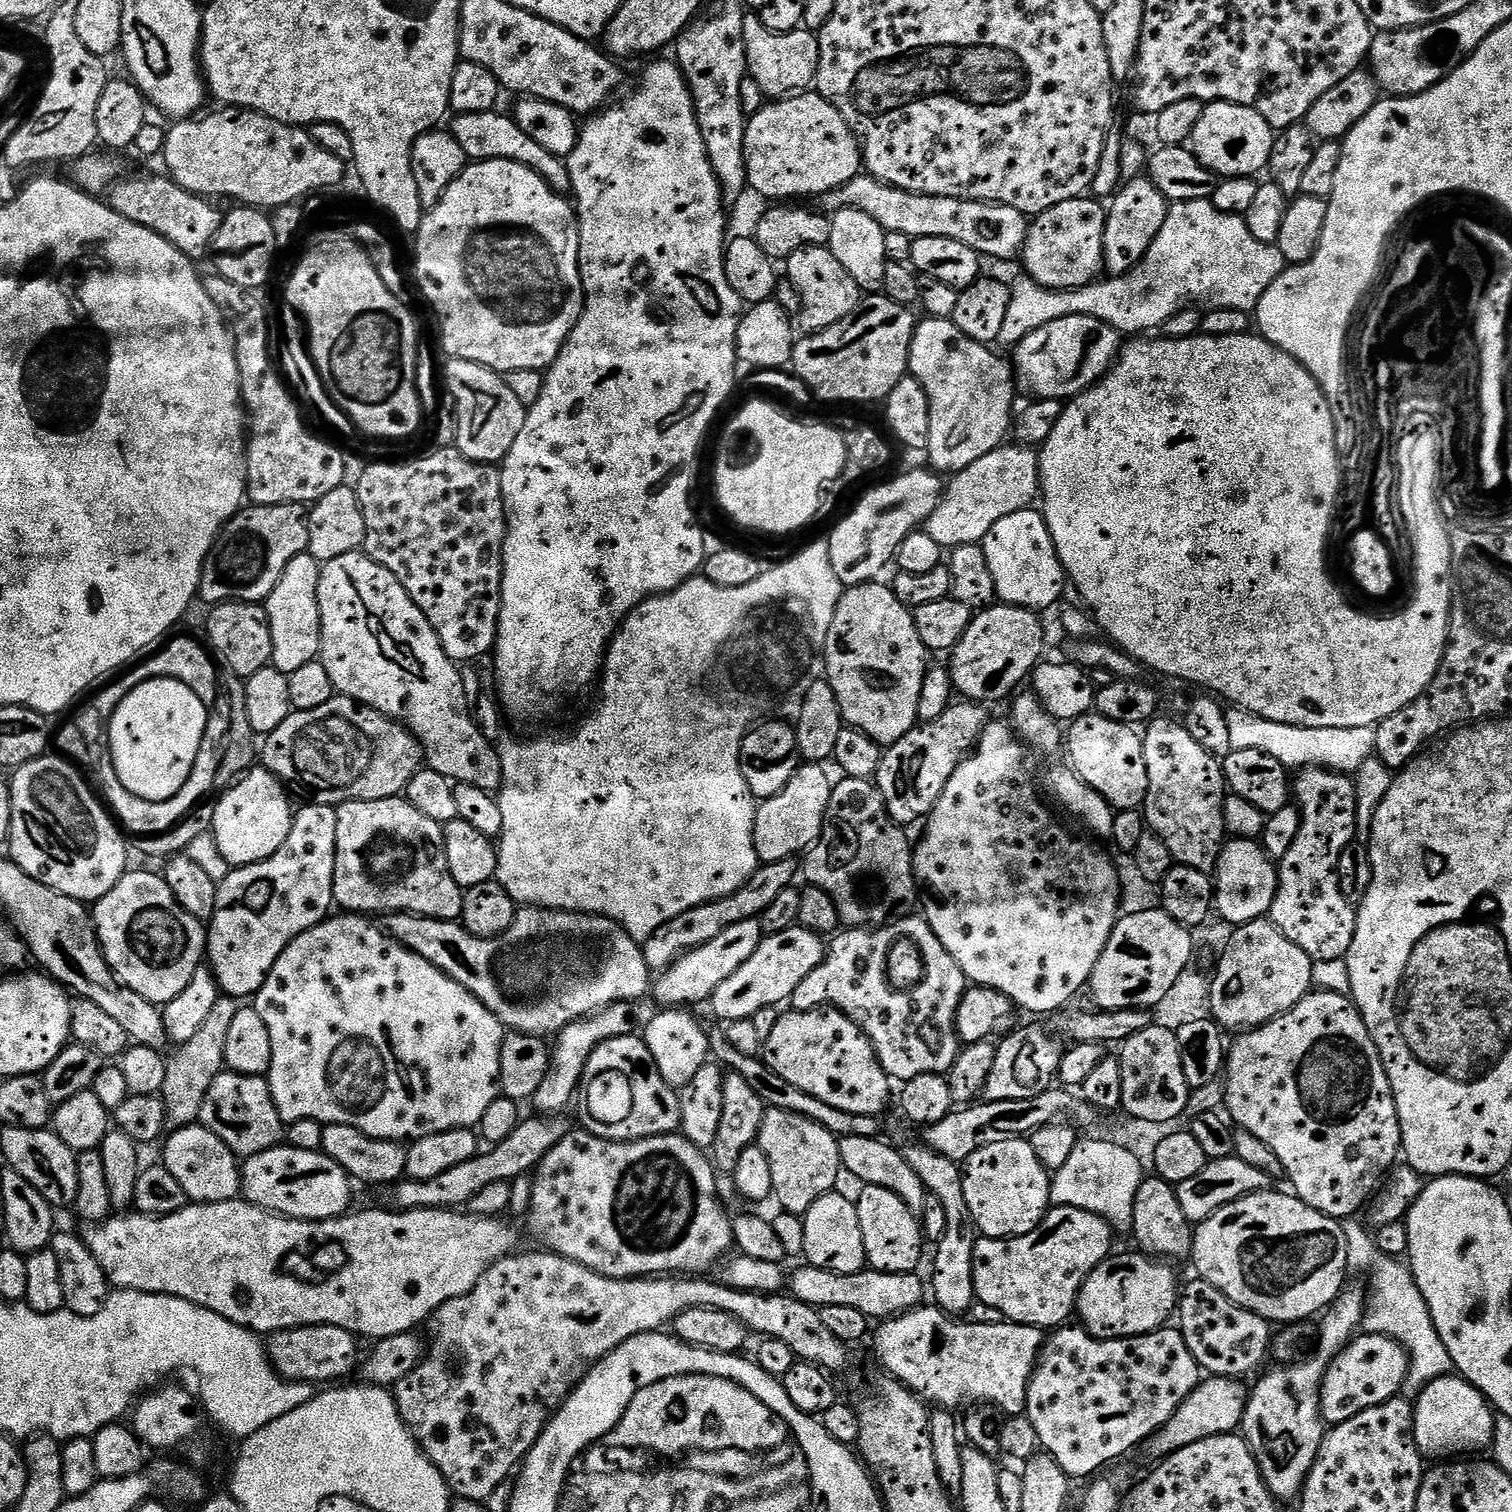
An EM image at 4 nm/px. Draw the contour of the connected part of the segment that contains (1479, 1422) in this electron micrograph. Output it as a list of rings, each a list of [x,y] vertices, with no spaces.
[[[1449,1374],[1419,1391],[1418,1400],[1414,1402],[1412,1433],[1420,1455],[1425,1459],[1448,1460],[1469,1454],[1476,1454],[1478,1450],[1489,1449],[1495,1441],[1496,1414],[1488,1400],[1473,1384],[1458,1374]]]

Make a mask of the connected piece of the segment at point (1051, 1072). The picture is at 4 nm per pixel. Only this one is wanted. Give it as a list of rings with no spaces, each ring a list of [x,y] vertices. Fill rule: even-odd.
[[[1032,1024],[1007,1033],[996,1044],[994,1066],[990,1078],[986,1078],[983,1099],[991,1100],[1024,1100],[1038,1098],[1040,1094],[1051,1089],[1060,1074],[1061,1041],[1051,1036],[1044,1028]]]

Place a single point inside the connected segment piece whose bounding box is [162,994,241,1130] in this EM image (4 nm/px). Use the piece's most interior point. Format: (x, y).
(195, 1064)

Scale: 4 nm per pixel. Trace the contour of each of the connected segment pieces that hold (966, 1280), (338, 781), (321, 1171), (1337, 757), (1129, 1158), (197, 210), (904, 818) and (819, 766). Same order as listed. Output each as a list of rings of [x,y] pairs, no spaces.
[[[923,1142],[917,1144],[908,1144],[902,1148],[902,1153],[906,1162],[908,1162],[914,1173],[918,1174],[924,1183],[927,1191],[942,1202],[942,1210],[946,1210],[946,1234],[935,1245],[936,1257],[932,1260],[932,1284],[930,1280],[930,1292],[936,1295],[935,1303],[943,1308],[949,1314],[964,1314],[971,1304],[976,1300],[976,1291],[974,1290],[974,1246],[978,1239],[976,1224],[970,1214],[970,1206],[966,1206],[966,1194],[962,1190],[964,1174],[959,1163],[952,1161],[950,1158],[943,1157],[942,1154],[929,1148]]]
[[[333,695],[330,702],[326,702],[326,706],[318,706],[318,710],[306,710],[305,712],[293,711],[291,716],[286,718],[286,722],[282,722],[282,726],[278,726],[278,730],[267,733],[265,742],[262,744],[262,764],[269,772],[273,772],[285,786],[293,793],[296,792],[301,796],[301,801],[311,802],[313,804],[331,804],[339,806],[345,804],[347,800],[385,800],[391,796],[400,796],[407,789],[410,778],[414,778],[414,774],[419,772],[425,763],[424,749],[419,740],[397,720],[392,720],[386,714],[382,714],[378,710],[374,710],[365,704],[359,704],[357,700],[351,700],[349,696]]]
[[[277,1146],[247,1157],[242,1164],[243,1199],[292,1220],[333,1220],[335,1216],[345,1215],[350,1208],[348,1203],[352,1200],[352,1187],[354,1184],[348,1173],[342,1170],[342,1166],[338,1166],[338,1162],[324,1155],[323,1151],[311,1152]]]
[[[1235,706],[1226,710],[1229,739],[1232,750],[1261,750],[1270,754],[1272,758],[1290,769],[1302,770],[1306,767],[1322,767],[1328,771],[1343,772],[1344,775],[1353,775],[1358,772],[1362,764],[1366,763],[1376,753],[1377,736],[1374,726],[1370,727],[1296,727],[1286,726],[1284,723],[1270,722],[1252,712],[1247,712]]]
[[[1077,1139],[1074,1154],[1051,1177],[1052,1199],[1056,1206],[1071,1206],[1093,1212],[1103,1217],[1113,1229],[1131,1229],[1134,1218],[1134,1198],[1146,1172],[1139,1165],[1135,1155],[1124,1149],[1115,1139],[1084,1140]]]
[[[164,174],[130,176],[117,180],[107,193],[106,202],[114,211],[122,214],[122,218],[130,218],[130,222],[138,222],[140,226],[162,234],[162,238],[187,256],[199,258],[211,249],[214,234],[218,234],[218,226],[224,221],[224,212],[216,209],[211,199],[195,196]]]
[[[975,701],[953,703],[941,717],[917,724],[898,742],[885,749],[874,782],[883,796],[887,812],[896,824],[906,828],[932,812],[951,774],[969,750],[975,747],[982,728],[988,724],[990,713],[985,708],[985,705]]]
[[[820,762],[801,763],[790,778],[790,782],[786,782],[786,786],[782,786],[782,790],[778,790],[778,794],[774,794],[769,800],[759,801],[754,822],[754,850],[760,864],[782,862],[799,857],[801,854],[807,853],[808,849],[816,843],[822,834],[826,810],[830,806],[830,794],[834,787],[833,777],[828,777],[828,772],[824,768],[827,767]]]

